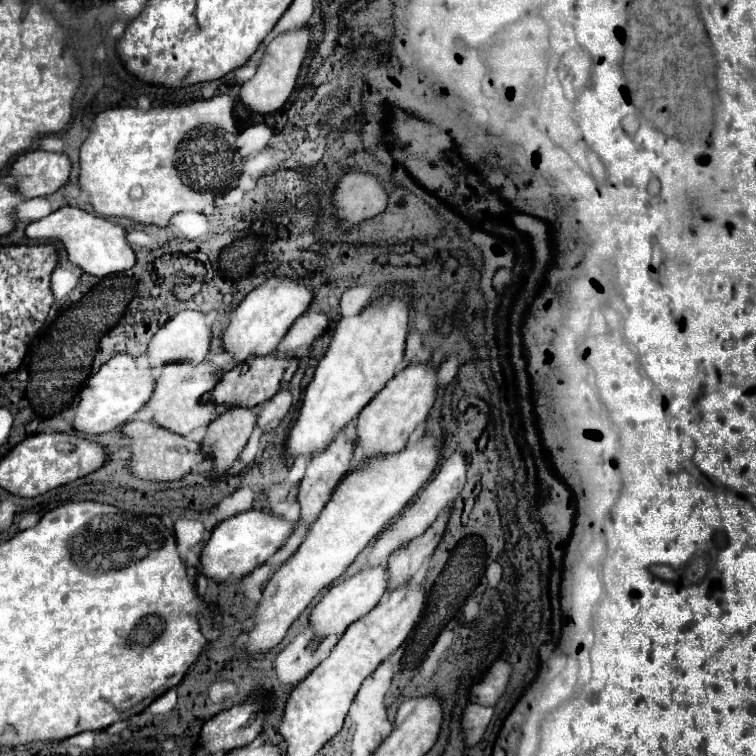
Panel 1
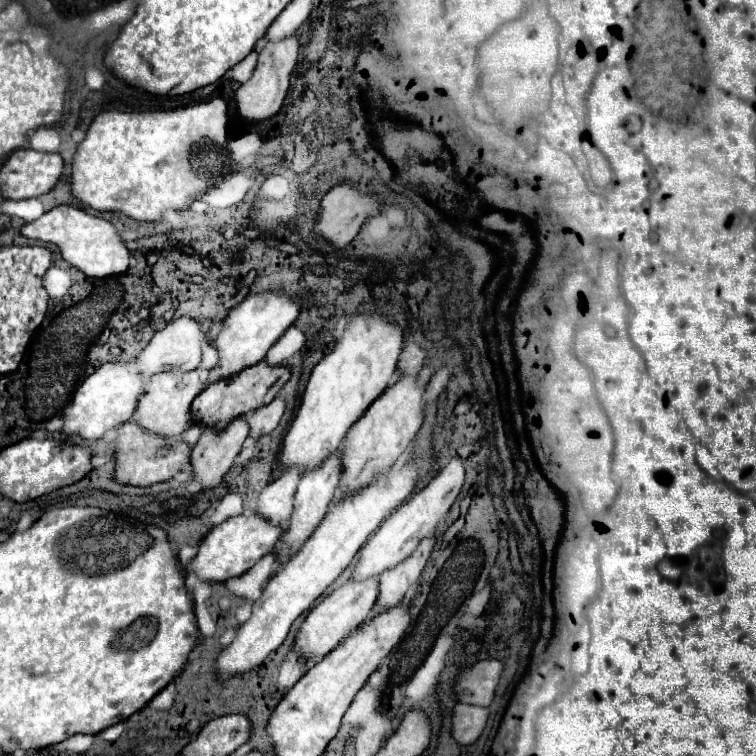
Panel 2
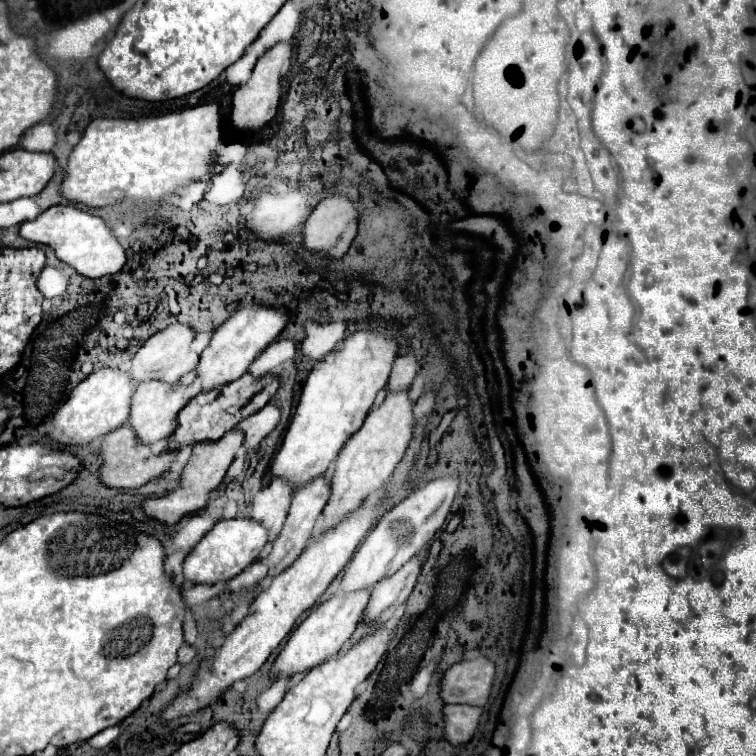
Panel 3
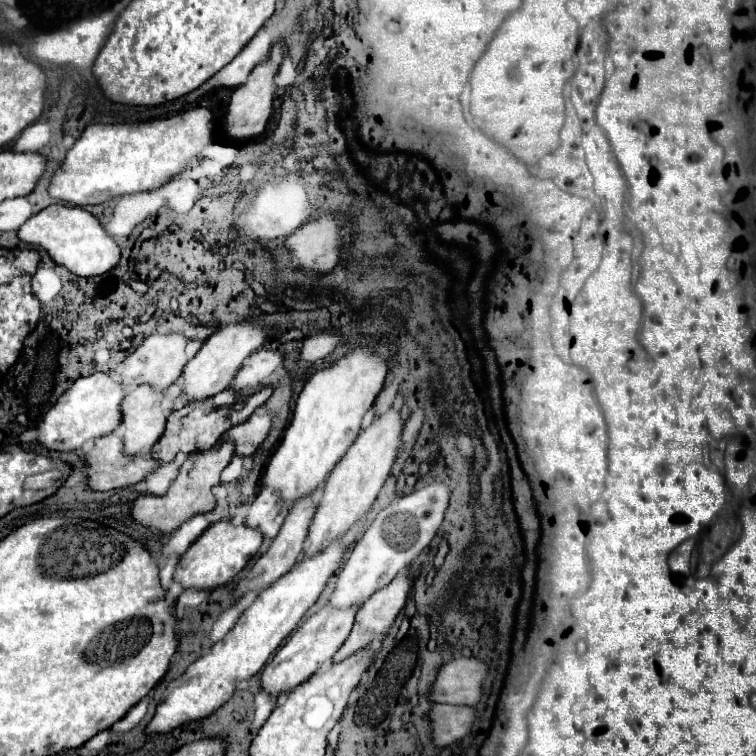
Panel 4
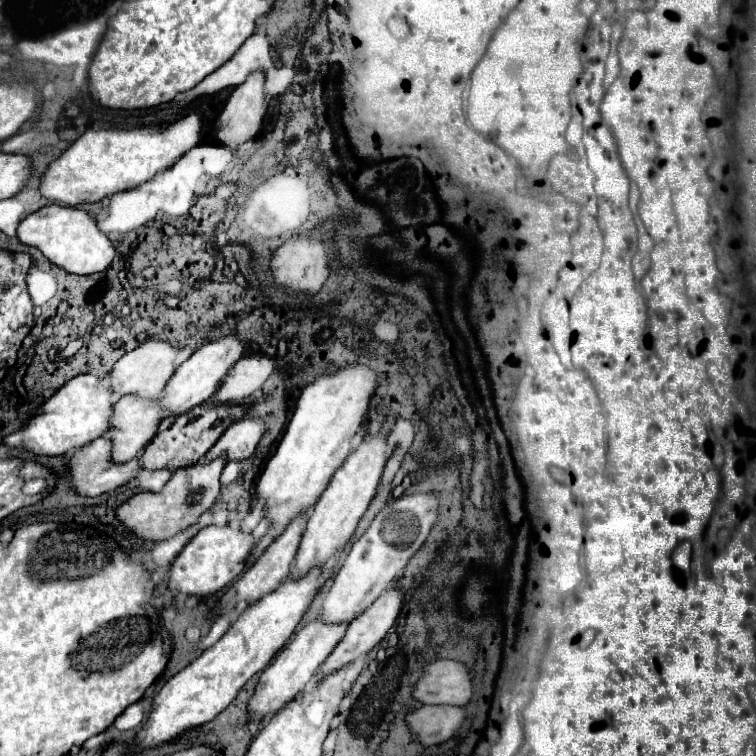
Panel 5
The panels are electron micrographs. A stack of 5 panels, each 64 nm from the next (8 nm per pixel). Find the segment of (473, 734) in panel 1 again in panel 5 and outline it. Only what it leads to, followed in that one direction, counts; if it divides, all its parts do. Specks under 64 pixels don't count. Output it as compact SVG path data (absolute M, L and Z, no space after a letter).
M420 706L406 712L404 718L414 742L432 746L452 738L460 730L466 712L460 706Z

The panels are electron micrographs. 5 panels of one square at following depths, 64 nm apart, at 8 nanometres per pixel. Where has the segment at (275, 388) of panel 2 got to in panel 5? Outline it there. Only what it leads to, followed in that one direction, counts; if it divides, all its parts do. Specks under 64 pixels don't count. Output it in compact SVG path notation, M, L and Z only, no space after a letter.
M196 406L192 408L188 414L182 416L166 416L160 422L160 428L156 432L156 436L146 444L142 456L138 458L140 466L144 470L160 470L160 468L168 468L168 470L178 470L190 464L196 464L214 444L216 440L222 436L222 432L236 420L242 418L244 414L244 406L234 408L234 406Z

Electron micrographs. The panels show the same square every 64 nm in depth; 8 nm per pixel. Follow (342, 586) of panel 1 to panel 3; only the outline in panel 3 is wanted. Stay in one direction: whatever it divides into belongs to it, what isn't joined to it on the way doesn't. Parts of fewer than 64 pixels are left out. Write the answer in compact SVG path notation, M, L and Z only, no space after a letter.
M360 590L360 592L352 592L352 594L332 596L330 600L320 604L316 610L312 610L310 616L294 630L294 634L290 636L290 640L286 642L286 646L274 660L274 664L270 668L270 676L272 678L282 678L282 676L294 678L298 674L310 672L312 668L320 666L324 660L338 654L340 648L354 634L358 622L362 620L362 612L364 612L368 600L370 600L370 590Z

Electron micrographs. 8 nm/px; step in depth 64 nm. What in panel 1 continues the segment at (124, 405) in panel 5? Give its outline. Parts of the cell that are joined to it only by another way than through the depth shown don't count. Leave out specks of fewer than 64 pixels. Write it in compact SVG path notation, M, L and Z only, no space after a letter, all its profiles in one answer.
M186 362L164 366L162 374L156 376L156 388L152 392L152 398L148 400L148 404L144 404L144 408L152 410L152 414L154 414L152 422L160 424L160 428L168 428L170 432L186 436L190 430L208 426L214 418L218 418L224 412L222 406L198 402L220 380L220 376L212 376L212 370L216 370L216 368L210 362L200 362L196 366L186 364Z

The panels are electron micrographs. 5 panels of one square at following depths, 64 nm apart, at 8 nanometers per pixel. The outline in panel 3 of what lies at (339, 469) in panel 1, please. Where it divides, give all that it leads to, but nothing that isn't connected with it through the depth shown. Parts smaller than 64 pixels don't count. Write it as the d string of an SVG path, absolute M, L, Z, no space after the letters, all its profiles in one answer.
M326 476L312 480L310 484L302 486L302 488L294 494L292 504L290 504L288 518L286 518L286 522L284 522L284 528L282 528L282 532L278 534L278 538L274 540L272 552L262 560L262 562L268 566L268 576L270 576L270 578L278 576L284 568L288 568L288 566L300 556L300 552L304 550L306 542L308 542L310 536L312 536L312 530L314 530L314 526L316 526L316 520L320 518L320 512L322 512L322 508L324 508L324 504L326 504L328 496L330 496L330 480L328 480Z

